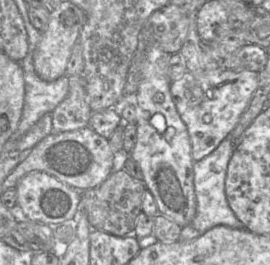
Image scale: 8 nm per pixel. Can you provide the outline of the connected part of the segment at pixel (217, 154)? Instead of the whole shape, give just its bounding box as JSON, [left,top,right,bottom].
[191,136,244,234]

